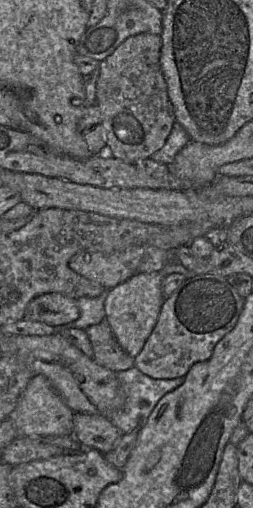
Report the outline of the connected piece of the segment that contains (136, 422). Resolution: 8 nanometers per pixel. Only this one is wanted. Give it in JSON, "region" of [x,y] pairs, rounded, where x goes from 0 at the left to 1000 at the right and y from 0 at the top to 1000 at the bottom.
{"region":[[[530,720],[462,732],[462,744],[494,776],[494,791],[427,825],[482,856],[561,841],[640,781],[711,762],[731,750],[731,740],[605,746]]]}

